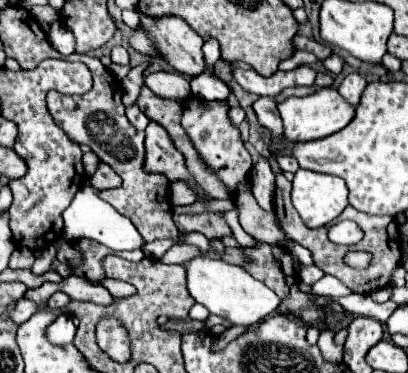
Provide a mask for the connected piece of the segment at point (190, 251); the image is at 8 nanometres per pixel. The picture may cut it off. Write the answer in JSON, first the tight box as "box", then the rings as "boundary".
{"box":[161,246,201,264],"boundary":[[[171,246],[161,262],[163,264],[185,264],[187,260],[191,260],[191,256],[201,256],[201,250],[195,246]]]}

